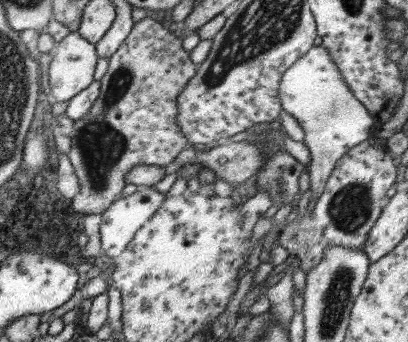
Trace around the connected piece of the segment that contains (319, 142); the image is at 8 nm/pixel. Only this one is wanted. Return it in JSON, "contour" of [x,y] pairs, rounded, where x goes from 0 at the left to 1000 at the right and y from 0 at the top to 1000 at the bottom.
{"contour":[[[789,135],[765,137],[748,155],[743,167],[728,170],[728,178],[708,196],[708,205],[694,216],[684,243],[684,284],[689,292],[691,319],[706,325],[723,348],[730,348],[733,365],[740,371],[748,427],[757,436],[765,468],[760,474],[760,582],[777,582],[797,558],[797,544],[821,488],[828,465],[855,436],[865,436],[897,412],[912,383],[917,363],[912,336],[902,327],[892,301],[885,301],[846,246],[831,199],[821,193],[821,181],[811,173],[801,143]]]}

